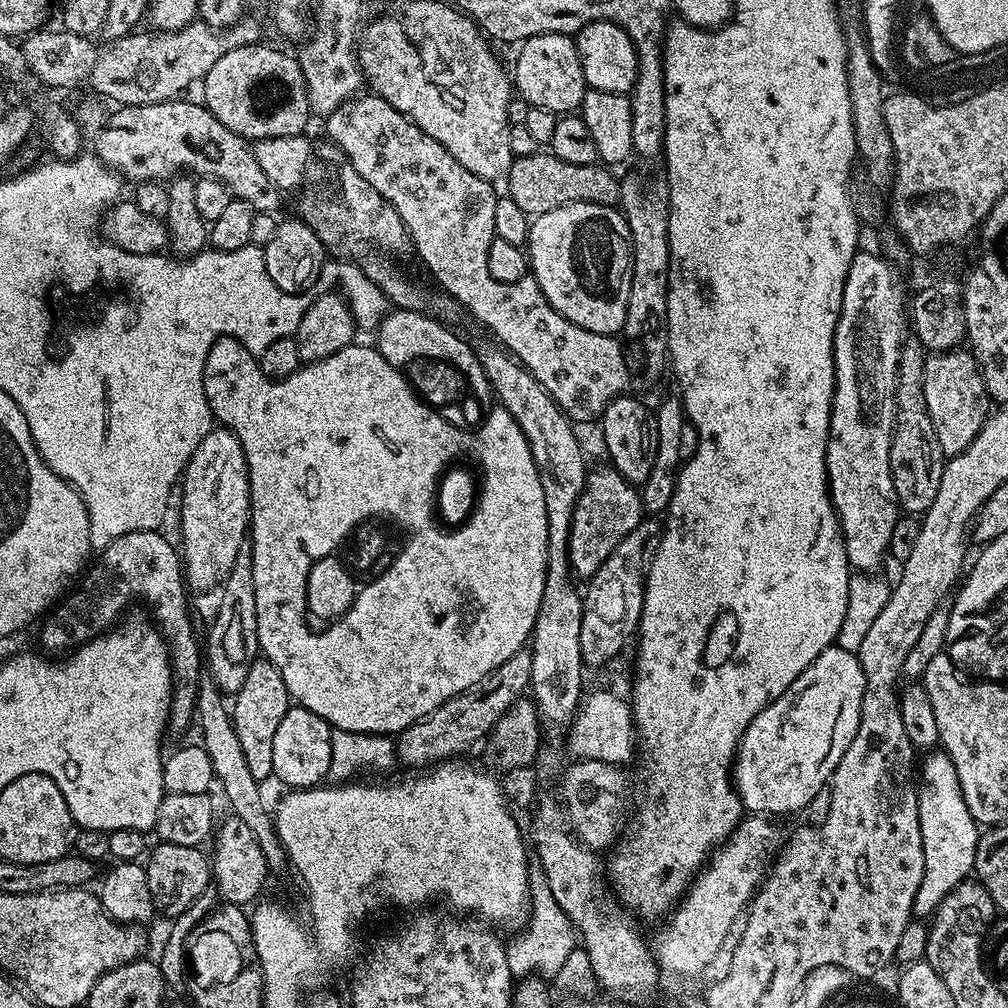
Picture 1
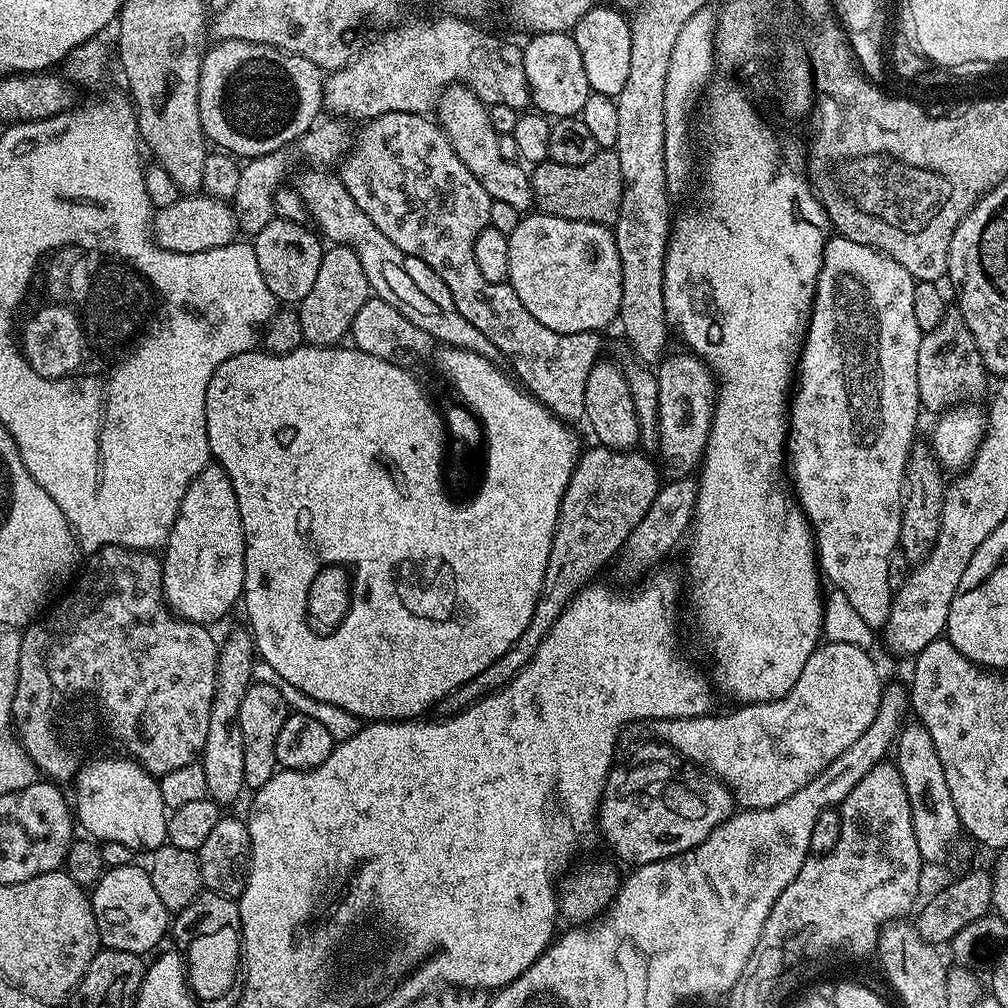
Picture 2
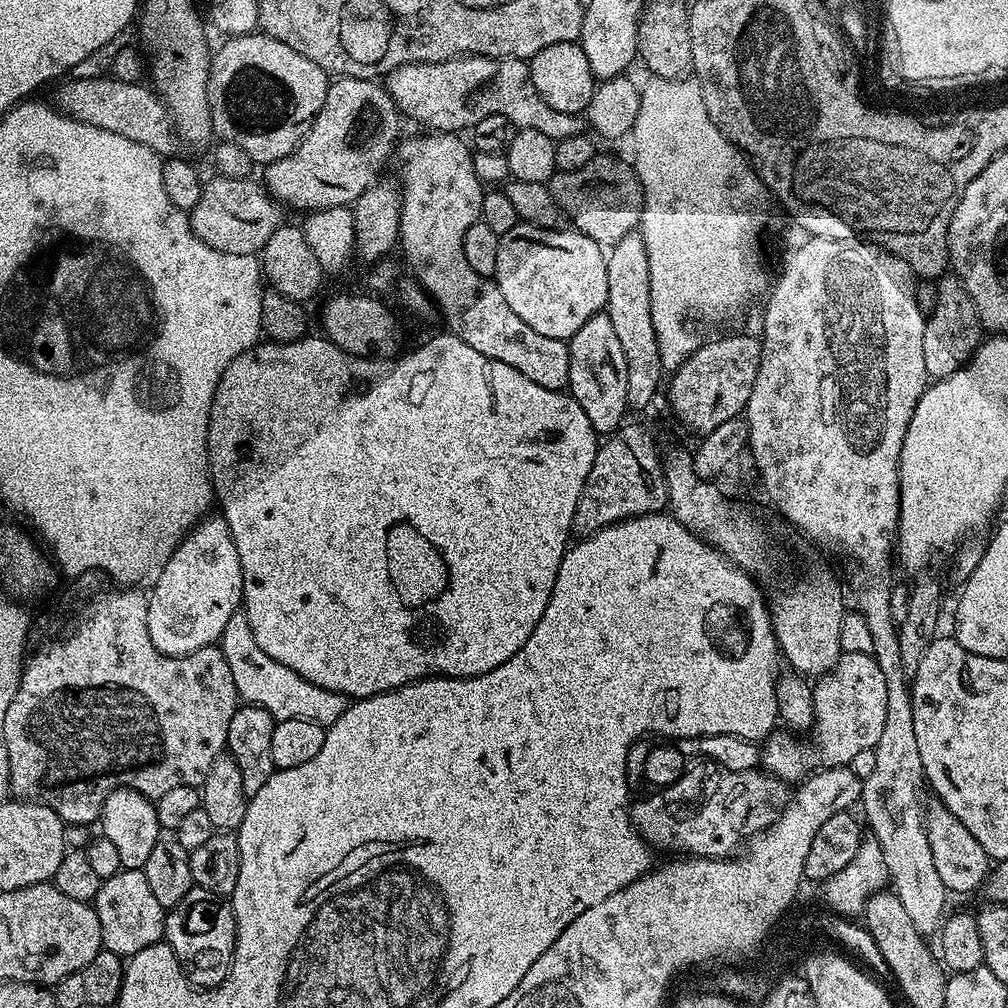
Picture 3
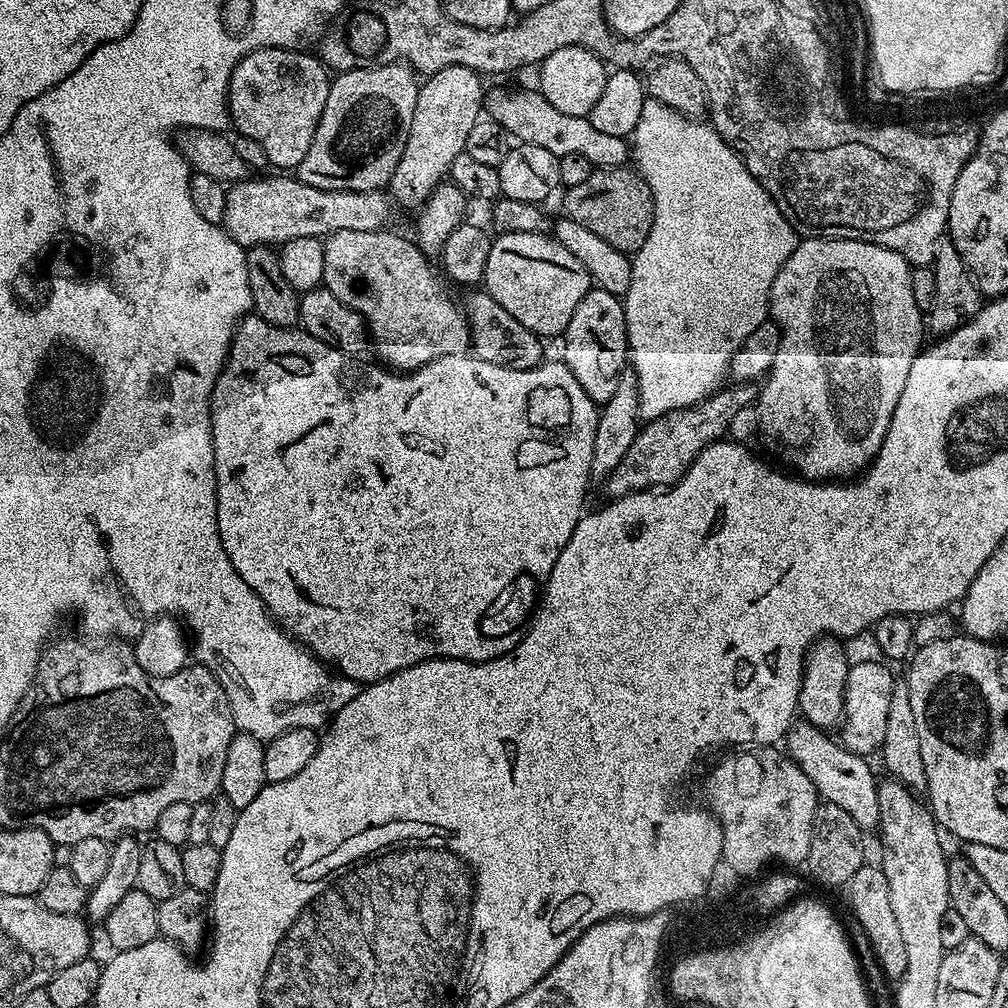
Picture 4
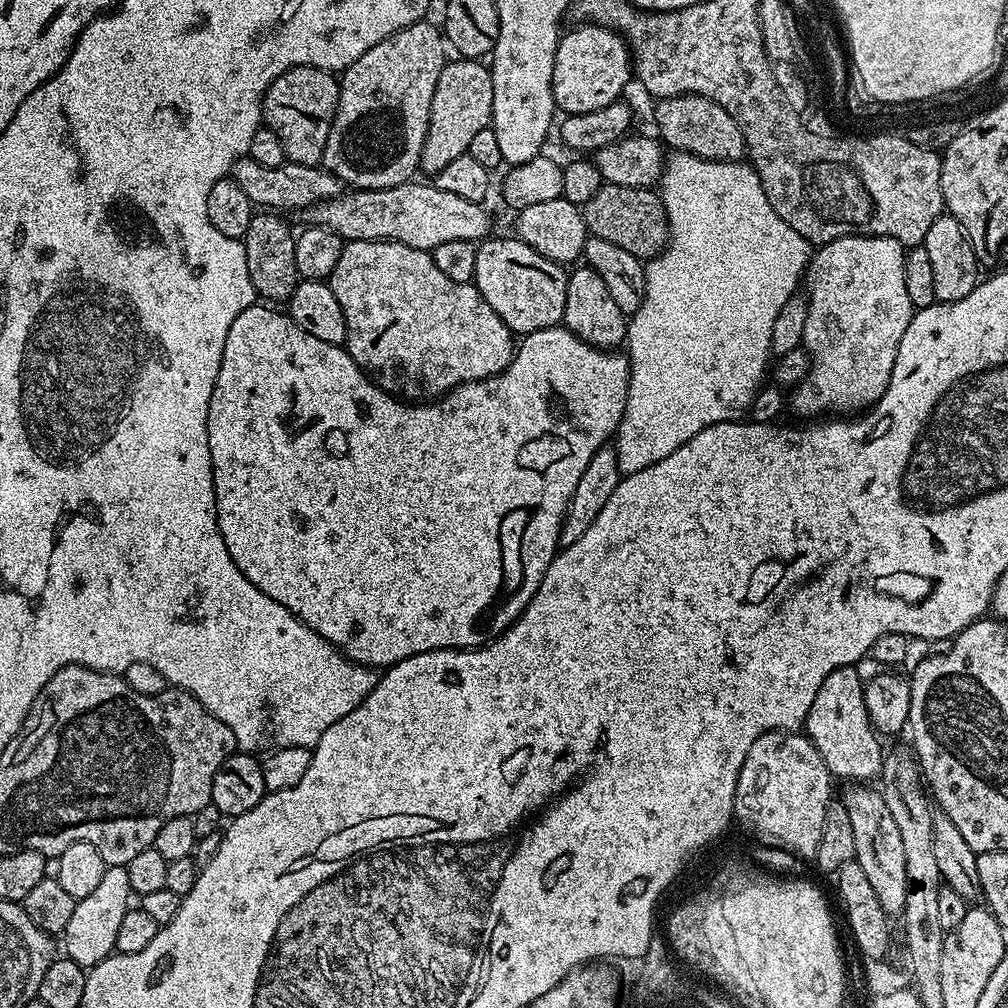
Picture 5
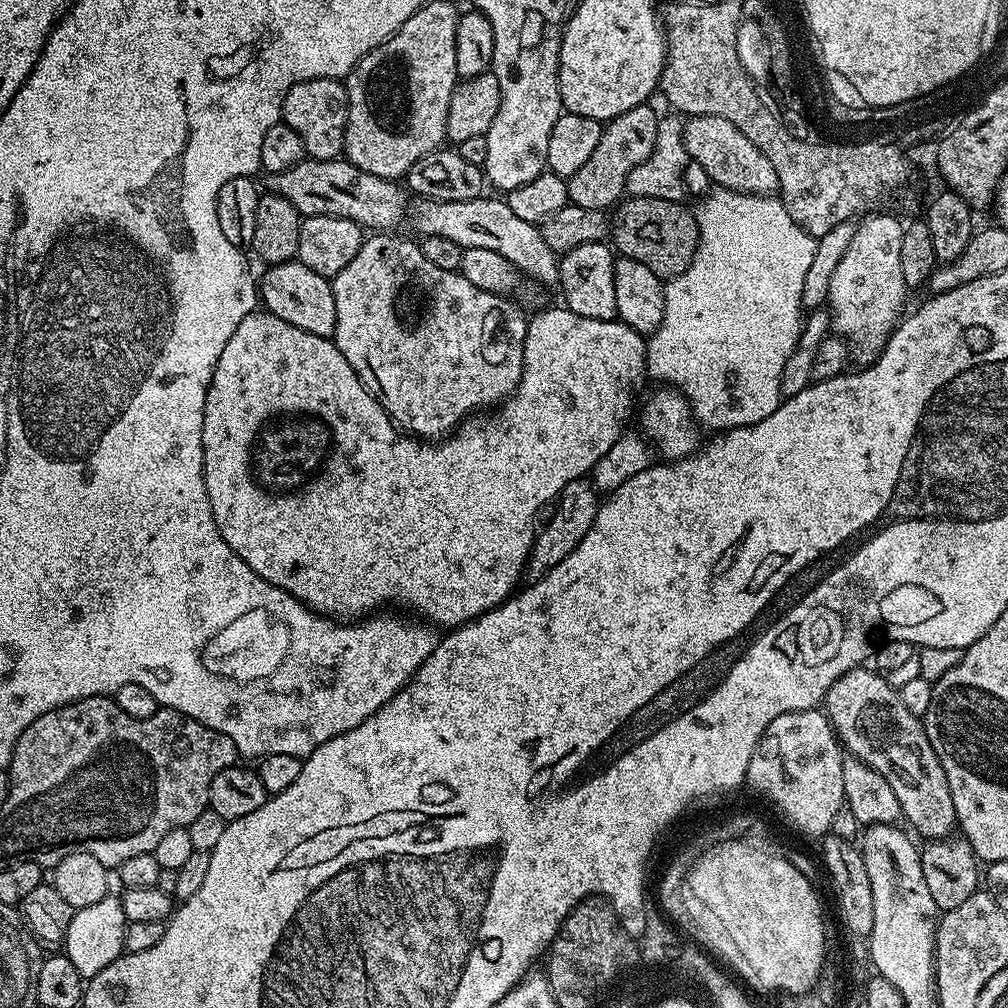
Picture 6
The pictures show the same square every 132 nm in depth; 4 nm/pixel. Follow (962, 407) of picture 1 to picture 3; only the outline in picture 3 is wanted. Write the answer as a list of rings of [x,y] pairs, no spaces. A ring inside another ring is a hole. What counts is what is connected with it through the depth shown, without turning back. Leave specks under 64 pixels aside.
[[[945,274],[939,277],[934,310],[927,313],[922,334],[922,359],[926,361],[929,377],[938,381],[963,368],[982,343],[980,332],[982,325],[976,307],[959,276]]]

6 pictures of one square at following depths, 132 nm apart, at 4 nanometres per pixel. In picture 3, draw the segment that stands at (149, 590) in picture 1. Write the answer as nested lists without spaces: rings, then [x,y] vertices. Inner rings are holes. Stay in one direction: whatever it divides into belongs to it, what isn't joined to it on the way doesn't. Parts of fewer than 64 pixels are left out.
[[[83,572],[80,576],[75,577],[71,581],[72,584],[60,597],[56,600],[53,608],[48,608],[40,617],[31,621],[28,630],[28,639],[24,645],[24,669],[20,675],[20,689],[14,694],[14,702],[10,702],[10,710],[6,710],[6,722],[2,725],[2,742],[6,746],[6,754],[8,755],[8,786],[13,797],[22,800],[35,800],[37,804],[42,806],[50,806],[50,810],[54,810],[54,814],[58,814],[58,818],[64,820],[65,825],[72,824],[92,824],[95,825],[100,819],[100,811],[106,802],[106,798],[111,792],[116,792],[120,788],[132,788],[138,794],[148,797],[149,800],[155,802],[162,794],[166,794],[169,790],[175,790],[178,786],[190,786],[191,788],[200,788],[204,783],[206,774],[218,757],[225,755],[228,747],[228,731],[230,730],[230,718],[234,718],[238,707],[238,697],[236,687],[234,686],[234,674],[230,674],[230,662],[226,662],[223,647],[213,646],[203,648],[197,652],[191,652],[188,656],[167,656],[159,652],[154,646],[154,642],[150,642],[150,630],[146,626],[146,614],[148,613],[148,596],[145,595],[139,587],[121,586],[115,580],[104,575],[103,572]]]

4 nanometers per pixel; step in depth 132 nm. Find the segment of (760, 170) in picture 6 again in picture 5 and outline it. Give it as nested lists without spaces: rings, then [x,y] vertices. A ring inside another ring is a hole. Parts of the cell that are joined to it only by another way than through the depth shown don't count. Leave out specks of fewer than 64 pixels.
[[[671,96],[665,100],[657,99],[656,128],[659,139],[669,149],[677,152],[689,152],[698,158],[717,162],[740,162],[745,159],[742,130],[738,130],[738,122],[705,96]]]

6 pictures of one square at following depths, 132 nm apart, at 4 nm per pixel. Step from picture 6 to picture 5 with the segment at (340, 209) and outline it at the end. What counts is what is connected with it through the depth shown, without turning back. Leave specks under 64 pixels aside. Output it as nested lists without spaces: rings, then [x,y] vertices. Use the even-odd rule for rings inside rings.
[[[249,155],[232,165],[230,178],[238,182],[238,186],[242,186],[246,198],[250,198],[250,202],[257,209],[279,210],[284,214],[289,214],[295,208],[303,210],[314,204],[321,204],[323,200],[333,200],[342,192],[340,180],[323,166],[311,168],[287,162],[282,166],[258,166],[258,162],[254,162]]]

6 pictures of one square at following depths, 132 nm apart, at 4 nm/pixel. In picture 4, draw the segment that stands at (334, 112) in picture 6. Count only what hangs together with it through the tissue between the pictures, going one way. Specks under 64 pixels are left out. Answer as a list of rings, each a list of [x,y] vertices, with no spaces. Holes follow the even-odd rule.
[[[258,48],[237,62],[228,80],[231,127],[236,127],[239,135],[259,142],[269,165],[276,170],[299,169],[326,106],[330,72],[312,56],[296,48]]]

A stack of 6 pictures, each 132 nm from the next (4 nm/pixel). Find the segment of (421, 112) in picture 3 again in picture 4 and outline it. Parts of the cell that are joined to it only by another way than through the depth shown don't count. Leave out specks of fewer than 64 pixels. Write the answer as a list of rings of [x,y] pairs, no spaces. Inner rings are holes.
[[[496,88],[492,92],[491,89],[486,96],[486,112],[491,119],[499,122],[507,130],[509,136],[515,138],[519,143],[542,146],[542,150],[550,150],[550,154],[554,154],[557,158],[566,154],[582,154],[582,158],[589,160],[596,168],[622,168],[629,163],[630,144],[625,137],[597,130],[586,116],[571,116],[562,114],[562,110],[554,110],[554,106],[550,106],[550,102],[546,102],[546,98],[538,90],[507,92],[504,88]]]

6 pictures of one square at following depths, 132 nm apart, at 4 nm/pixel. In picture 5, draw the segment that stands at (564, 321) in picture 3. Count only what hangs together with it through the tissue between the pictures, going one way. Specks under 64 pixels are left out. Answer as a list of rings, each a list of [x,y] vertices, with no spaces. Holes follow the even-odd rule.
[[[488,238],[477,247],[478,262],[474,262],[476,289],[490,302],[490,310],[514,334],[527,334],[555,328],[563,321],[566,310],[568,272],[565,265],[542,258],[520,240],[492,240]]]

